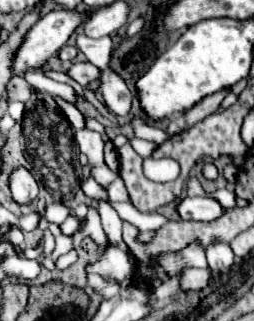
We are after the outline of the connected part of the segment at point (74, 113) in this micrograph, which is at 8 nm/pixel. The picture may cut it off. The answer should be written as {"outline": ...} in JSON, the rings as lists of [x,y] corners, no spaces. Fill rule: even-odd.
{"outline":[[[53,96],[53,99],[57,102],[57,104],[61,104],[63,114],[67,114],[67,120],[73,124],[73,128],[77,128],[77,130],[85,128],[85,116],[83,116],[83,114],[81,114],[74,105],[63,102],[63,99],[58,96]]]}

